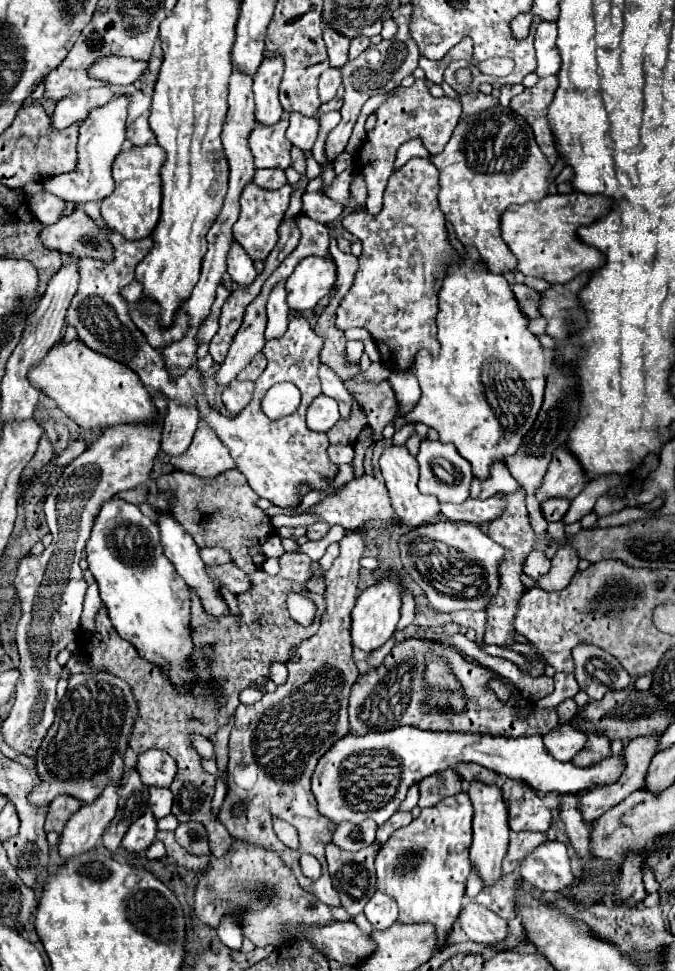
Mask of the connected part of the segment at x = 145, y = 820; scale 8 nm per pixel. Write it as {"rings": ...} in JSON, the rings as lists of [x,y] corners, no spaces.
{"rings":[[[148,810],[140,820],[136,820],[124,840],[122,840],[122,848],[130,854],[140,854],[140,852],[146,852],[150,848],[150,844],[154,842],[154,836],[156,836],[156,820],[152,816],[152,812]]]}

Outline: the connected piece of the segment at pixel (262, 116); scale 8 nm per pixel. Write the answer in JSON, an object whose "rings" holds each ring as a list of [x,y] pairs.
{"rings":[[[280,56],[264,58],[254,76],[254,102],[256,120],[264,126],[276,124],[282,118],[282,108],[278,102],[278,86],[282,80],[284,62]]]}

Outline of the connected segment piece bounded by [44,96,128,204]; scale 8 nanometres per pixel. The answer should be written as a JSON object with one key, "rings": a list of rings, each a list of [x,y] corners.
{"rings":[[[128,96],[112,98],[108,104],[94,108],[90,116],[80,124],[80,140],[78,140],[78,166],[60,176],[52,176],[44,180],[44,190],[56,194],[62,200],[70,200],[76,204],[84,202],[100,202],[114,190],[114,180],[110,174],[110,166],[114,158],[122,152],[126,142],[126,108]]]}

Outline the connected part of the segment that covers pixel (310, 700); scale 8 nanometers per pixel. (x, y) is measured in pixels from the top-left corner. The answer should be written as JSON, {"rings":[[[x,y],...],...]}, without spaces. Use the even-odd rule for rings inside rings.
{"rings":[[[348,532],[342,542],[340,542],[340,556],[334,560],[332,568],[326,572],[326,612],[322,614],[322,622],[320,622],[320,630],[316,636],[312,636],[310,640],[304,640],[296,652],[300,654],[298,662],[288,662],[288,682],[284,686],[278,686],[278,690],[274,694],[264,694],[260,702],[244,706],[240,704],[236,708],[236,722],[230,734],[230,762],[228,762],[228,794],[226,800],[220,808],[220,822],[228,828],[228,832],[240,840],[252,842],[252,844],[260,844],[264,848],[276,850],[280,854],[280,858],[292,868],[292,872],[296,874],[300,886],[314,894],[318,900],[322,900],[328,906],[340,906],[340,898],[336,896],[336,890],[330,884],[330,876],[328,876],[328,866],[324,860],[324,846],[330,842],[332,832],[334,832],[334,822],[330,822],[328,818],[324,818],[318,808],[316,808],[316,800],[310,792],[310,778],[312,772],[320,760],[320,756],[324,752],[328,752],[328,748],[332,748],[332,744],[336,744],[336,740],[340,740],[342,736],[346,736],[350,732],[348,726],[348,696],[350,696],[350,688],[356,682],[358,676],[358,668],[352,660],[352,638],[350,638],[350,614],[352,614],[352,604],[356,602],[358,596],[358,568],[360,568],[360,558],[364,554],[364,536],[358,532]],[[242,804],[244,812],[240,816],[234,816],[234,806]],[[272,816],[282,818],[284,822],[292,824],[298,830],[300,836],[300,848],[292,850],[288,846],[284,846],[278,836],[272,830]],[[300,854],[312,854],[318,858],[318,862],[322,864],[322,876],[320,880],[312,882],[308,880],[298,864]]]}

